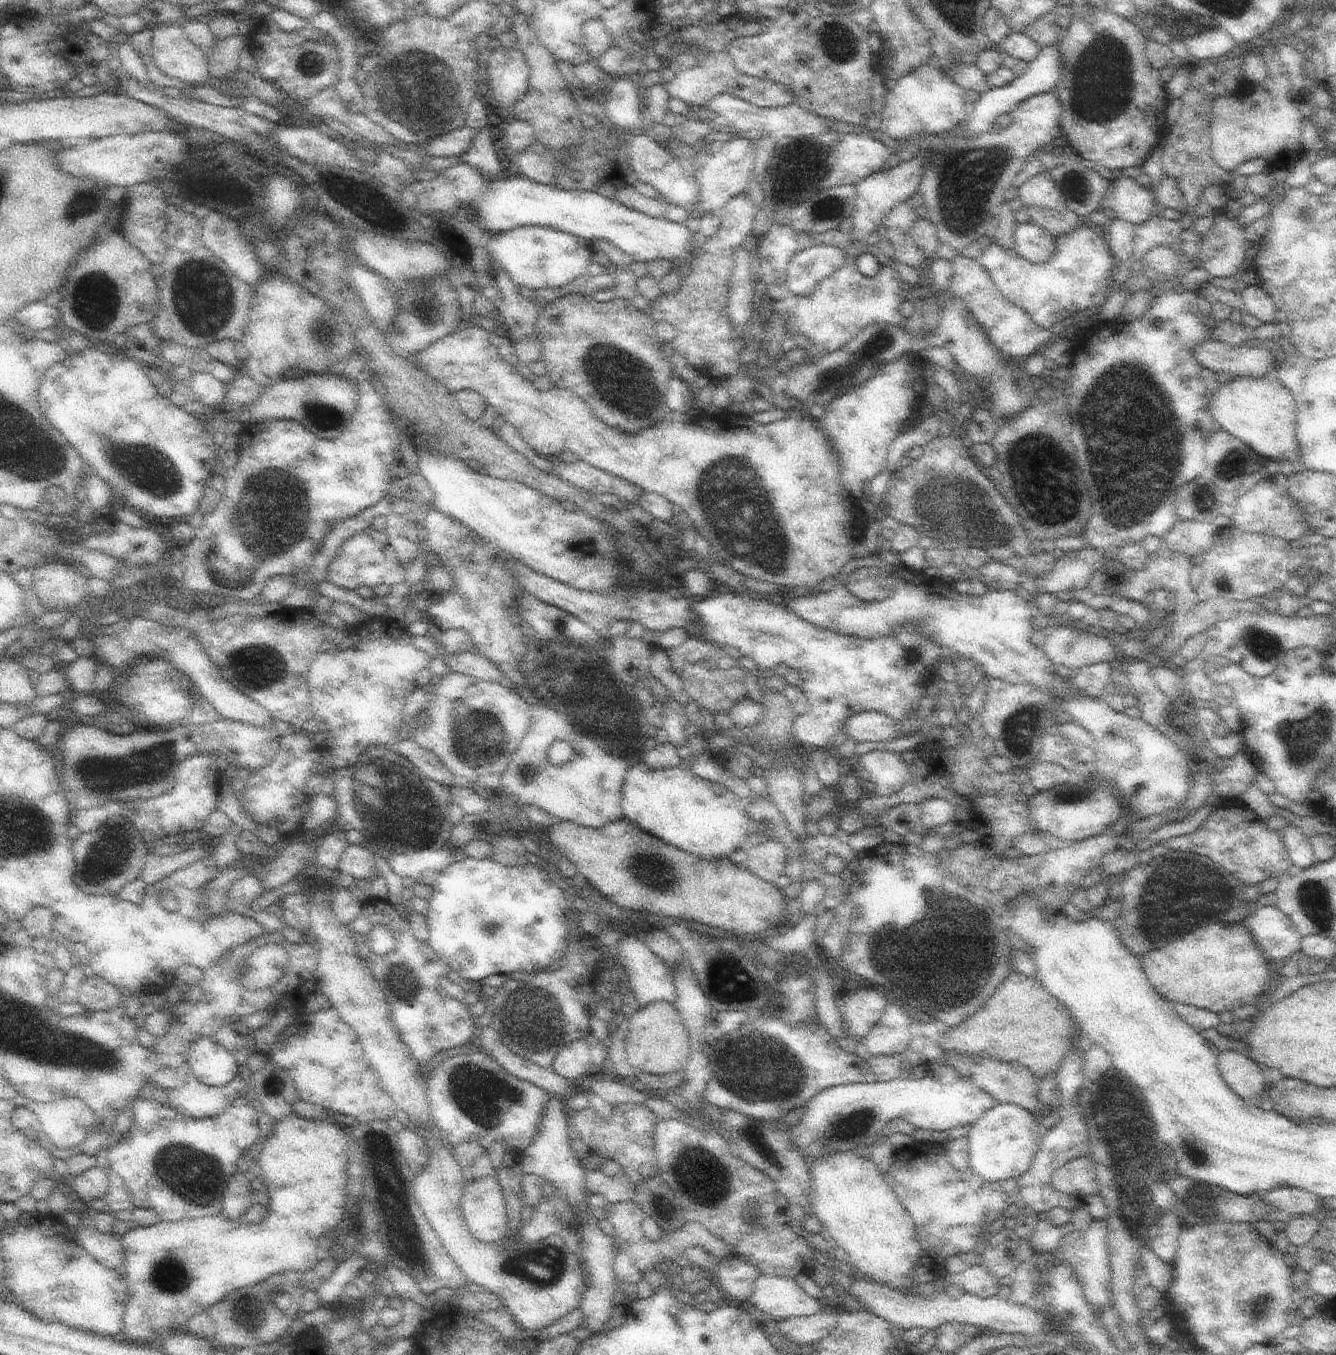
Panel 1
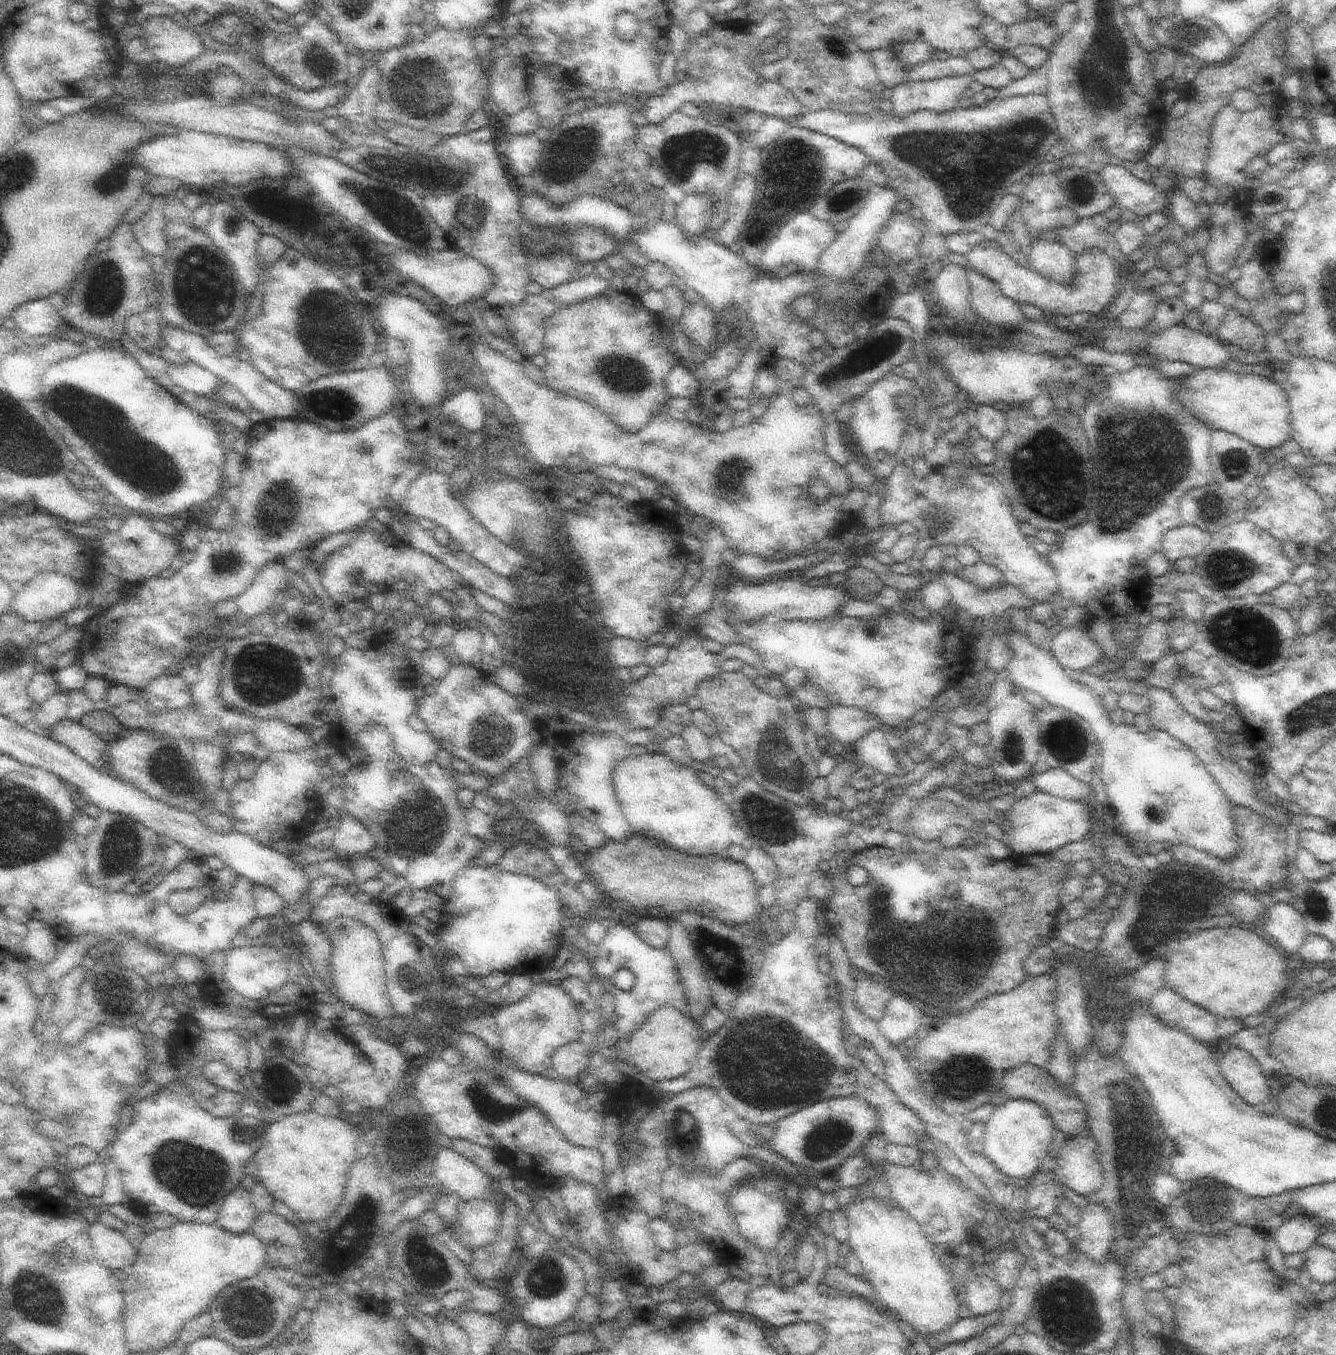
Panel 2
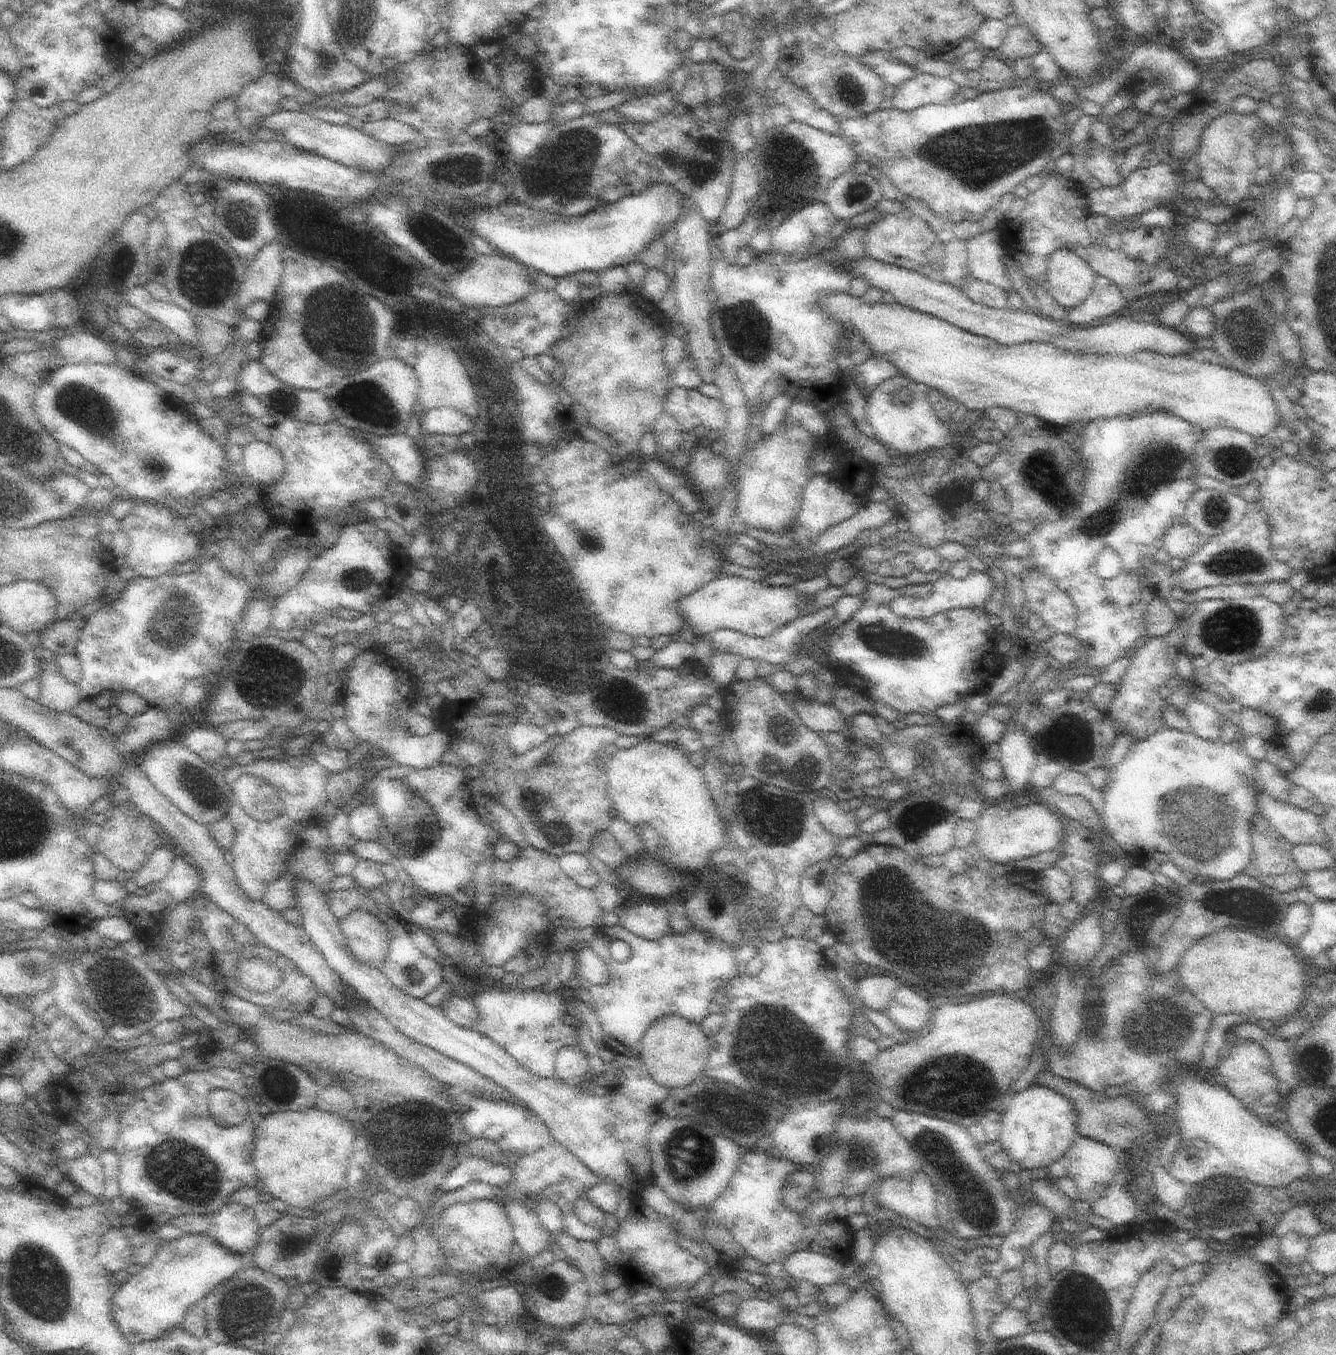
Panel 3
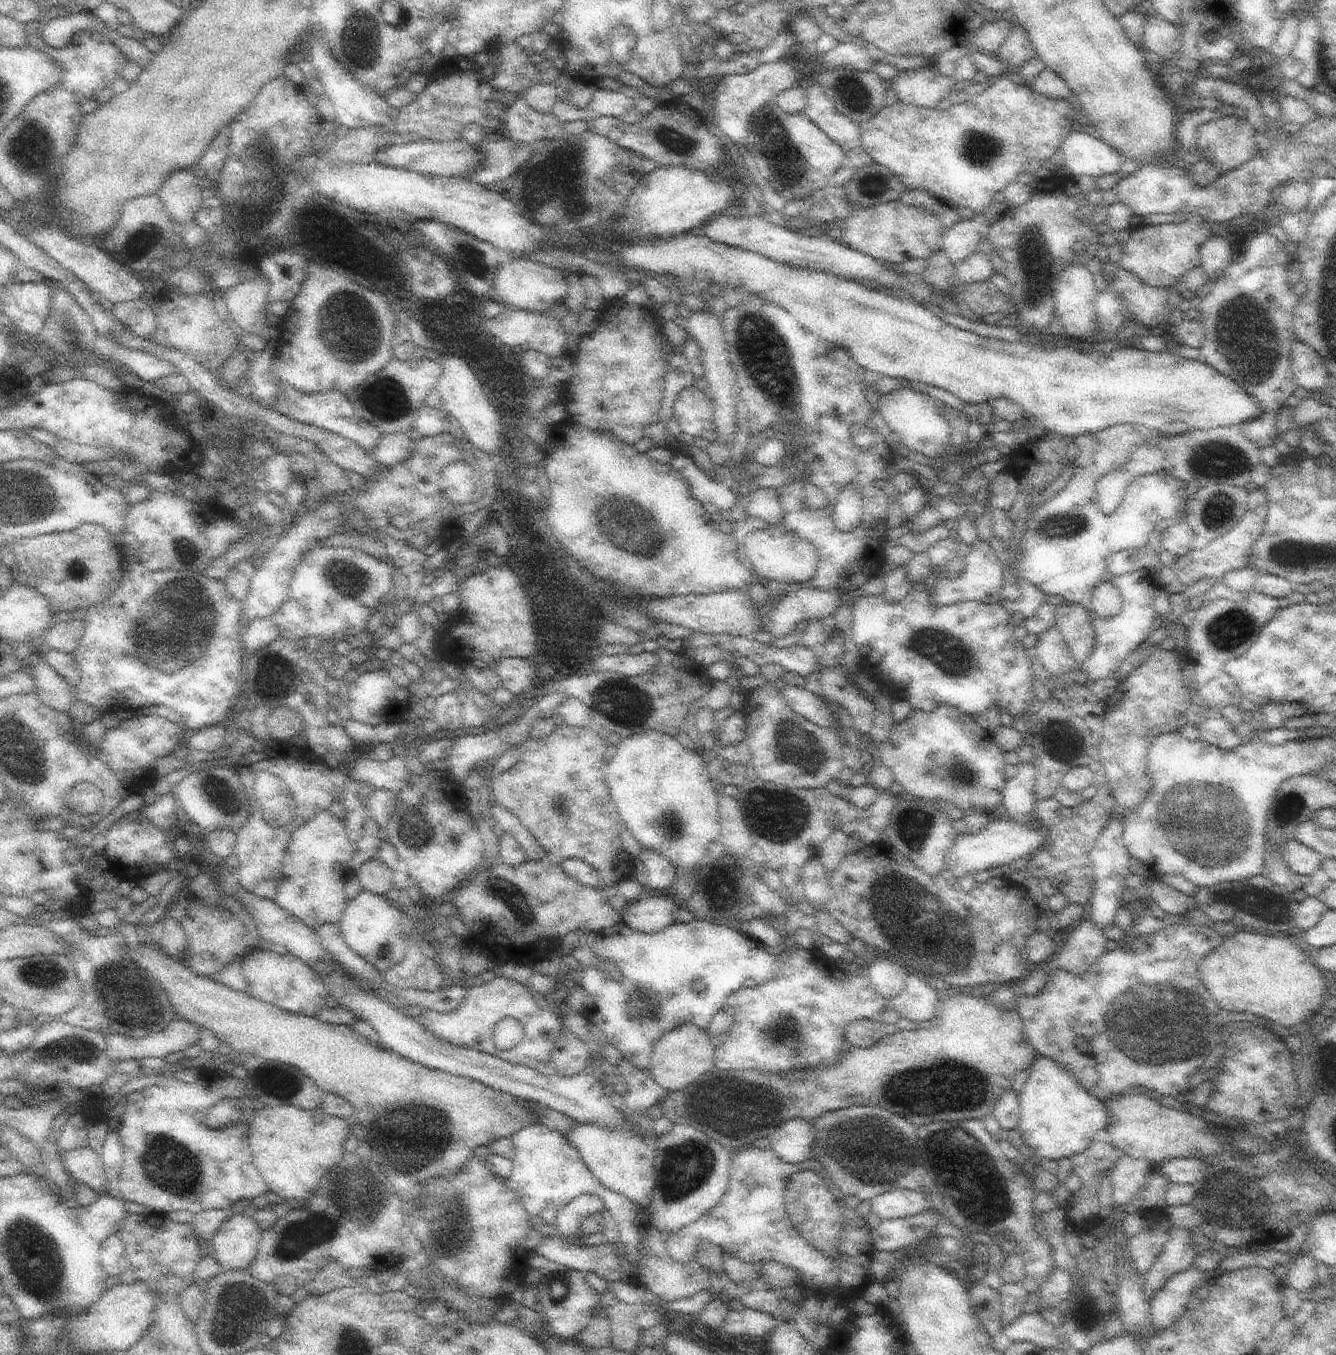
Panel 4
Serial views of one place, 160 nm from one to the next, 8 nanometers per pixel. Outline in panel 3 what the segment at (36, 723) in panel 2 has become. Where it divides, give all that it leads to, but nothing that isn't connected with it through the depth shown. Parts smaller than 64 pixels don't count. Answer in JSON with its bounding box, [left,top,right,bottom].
[38,661,80,711]

